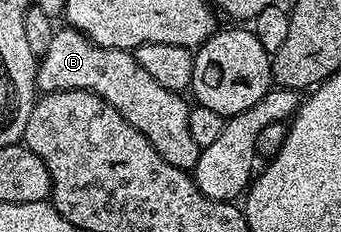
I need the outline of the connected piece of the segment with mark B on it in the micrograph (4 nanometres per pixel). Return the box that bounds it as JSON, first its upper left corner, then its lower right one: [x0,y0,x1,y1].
[37,29,201,172]

